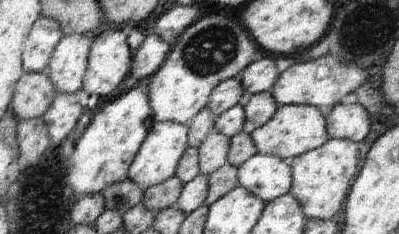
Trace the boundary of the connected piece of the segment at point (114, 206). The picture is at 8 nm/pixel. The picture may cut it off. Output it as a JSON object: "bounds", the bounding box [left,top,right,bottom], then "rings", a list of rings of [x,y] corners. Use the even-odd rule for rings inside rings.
{"bounds":[100,178,144,214],"rings":[[[127,178],[123,182],[106,186],[100,193],[107,209],[123,214],[142,202],[144,191],[136,182]]]}

